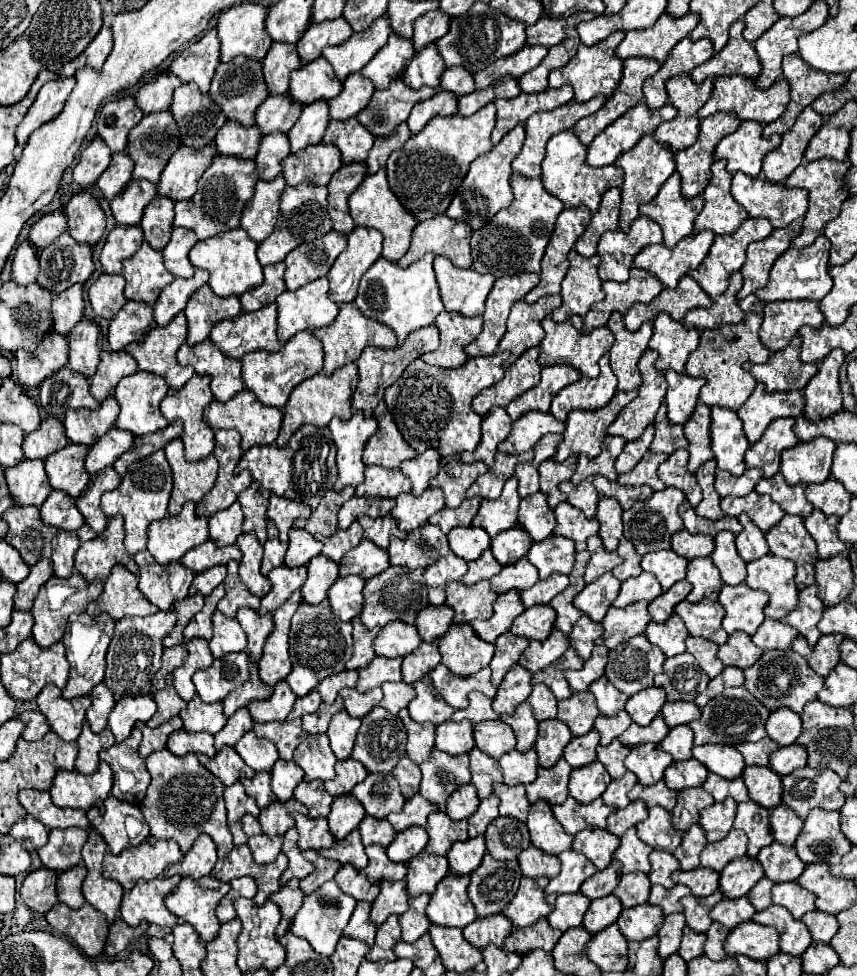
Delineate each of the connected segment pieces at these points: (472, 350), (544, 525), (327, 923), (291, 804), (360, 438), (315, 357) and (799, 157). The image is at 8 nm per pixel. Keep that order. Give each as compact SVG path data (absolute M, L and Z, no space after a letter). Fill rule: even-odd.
M519 274L519 276L505 276L495 280L491 294L487 296L487 308L483 312L483 330L481 334L465 346L469 356L489 356L495 354L499 340L505 334L505 322L509 316L509 308L513 302L525 298L529 290L539 284L537 274Z
M541 492L521 500L517 518L519 518L519 526L527 530L535 542L551 536L557 526L553 510L547 506L547 496L543 496Z
M329 880L319 890L305 896L303 906L299 908L299 912L293 918L291 932L295 936L299 936L299 938L305 938L315 948L315 952L319 952L323 956L331 956L333 950L335 950L337 940L341 938L343 928L347 926L347 922L349 922L349 918L353 914L353 910L355 910L355 900L351 896L343 894L339 890L339 886L335 886L335 882ZM327 906L331 906L331 908L327 908Z
M293 798L289 802L273 802L273 806L267 806L265 810L261 810L259 816L263 832L271 838L285 834L289 828L295 826L293 812L307 814L307 808L299 806L299 802L295 802Z
M355 412L349 422L333 418L329 422L329 430L337 446L337 468L339 468L339 476L333 490L337 492L343 490L343 486L359 486L363 482L365 470L361 454L365 442L377 430L375 418L367 418Z
M305 330L305 332L295 334L287 344L283 344L279 352L269 354L265 350L255 350L255 352L249 352L245 358L241 358L241 364L243 364L241 374L245 380L245 388L251 390L259 398L259 402L263 402L265 406L283 408L289 400L291 390L299 382L321 372L321 368L323 368L323 346L311 332Z
M811 106L797 116L793 128L783 134L781 146L763 158L763 174L769 182L785 182L785 178L803 162L803 152L821 124L821 114L817 114Z

